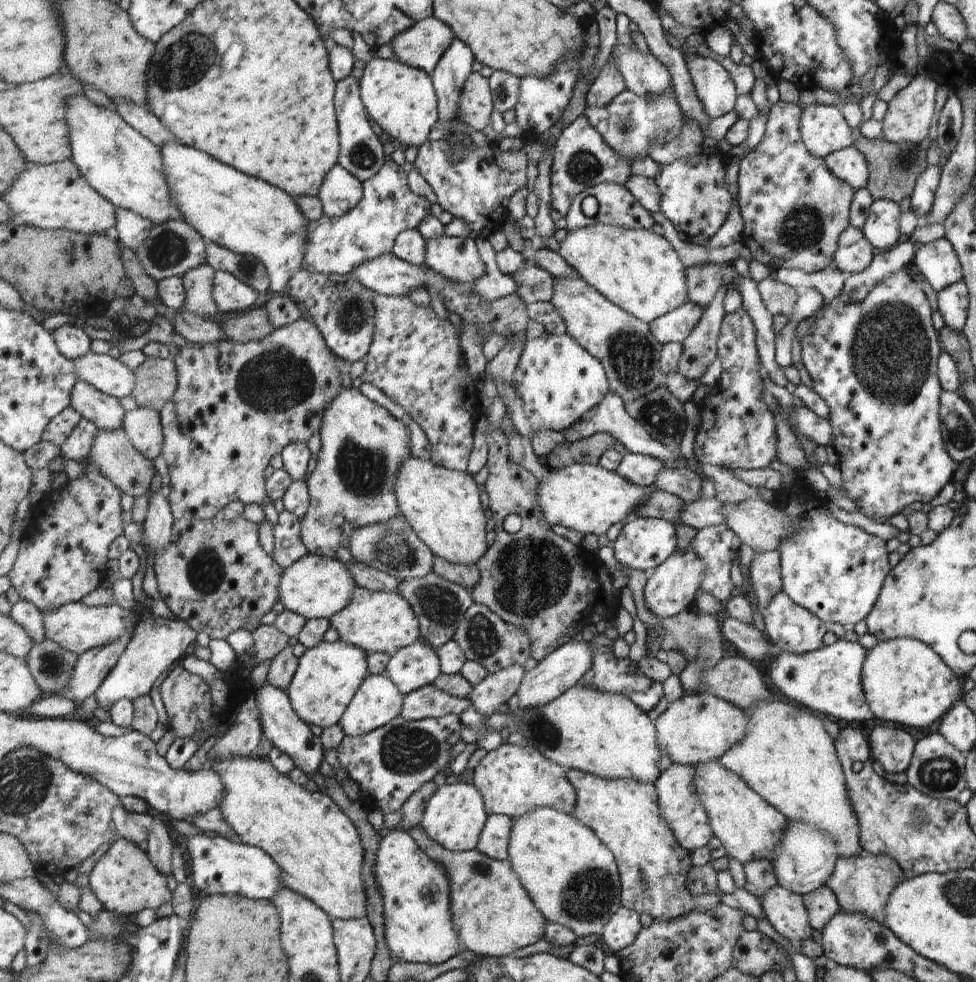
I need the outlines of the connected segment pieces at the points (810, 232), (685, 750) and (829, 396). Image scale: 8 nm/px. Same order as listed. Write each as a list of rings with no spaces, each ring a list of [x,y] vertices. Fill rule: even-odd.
[[[778,101],[776,104],[771,106],[769,113],[767,114],[765,133],[761,142],[751,152],[748,152],[740,163],[736,200],[738,200],[740,216],[742,216],[742,220],[744,221],[741,241],[742,244],[744,244],[744,246],[751,252],[752,258],[756,259],[760,264],[767,266],[770,270],[787,268],[800,269],[807,273],[813,273],[824,270],[834,262],[833,258],[837,252],[840,233],[850,224],[849,211],[852,210],[853,196],[856,194],[856,190],[846,181],[835,177],[830,168],[828,168],[825,159],[812,156],[812,154],[808,152],[808,149],[804,146],[801,139],[800,128],[802,114],[804,114],[804,110],[800,105],[794,103]]]
[[[706,692],[685,693],[682,698],[668,703],[665,712],[655,720],[655,723],[657,724],[662,754],[668,756],[673,763],[690,766],[720,760],[730,747],[736,746],[736,744],[741,743],[742,739],[745,739],[748,726],[746,712],[730,701]]]
[[[906,269],[900,270],[886,276],[880,281],[860,302],[846,301],[840,295],[832,299],[827,304],[817,310],[814,314],[814,320],[810,322],[810,328],[801,338],[802,346],[802,365],[808,371],[810,378],[813,380],[813,389],[822,397],[829,408],[828,420],[831,426],[832,436],[830,444],[833,446],[838,455],[839,470],[841,472],[842,486],[846,494],[864,516],[868,516],[874,522],[886,523],[890,516],[900,514],[906,506],[914,502],[930,502],[942,488],[944,484],[951,482],[950,478],[954,476],[958,464],[953,457],[948,456],[942,433],[940,430],[940,397],[944,389],[941,387],[940,377],[936,376],[936,360],[941,356],[942,348],[938,344],[938,334],[932,326],[930,318],[932,310],[930,304],[924,296],[924,292],[912,282],[912,278],[906,274]]]

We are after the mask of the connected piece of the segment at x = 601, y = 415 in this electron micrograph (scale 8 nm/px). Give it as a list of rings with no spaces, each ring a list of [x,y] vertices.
[[[608,393],[599,403],[598,410],[589,420],[580,420],[574,423],[569,429],[563,431],[565,440],[568,443],[591,438],[595,433],[608,433],[616,440],[621,440],[630,453],[648,455],[663,461],[675,461],[681,454],[675,448],[665,447],[661,442],[654,440],[647,430],[632,418],[625,409],[623,400],[616,393]]]

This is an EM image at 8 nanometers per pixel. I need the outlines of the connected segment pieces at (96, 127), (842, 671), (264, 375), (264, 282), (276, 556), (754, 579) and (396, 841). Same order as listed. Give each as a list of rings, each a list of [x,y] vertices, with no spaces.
[[[86,95],[79,99],[70,98],[67,105],[73,159],[98,192],[117,205],[118,209],[130,209],[156,224],[185,220],[173,195],[164,152],[160,146],[128,124],[118,111],[100,108]]]
[[[837,639],[826,648],[806,654],[781,652],[770,662],[772,682],[790,700],[846,724],[864,723],[875,718],[863,689],[863,662],[867,650],[859,640]]]
[[[302,317],[288,326],[278,327],[262,340],[245,343],[236,343],[230,340],[212,344],[190,343],[190,346],[180,348],[180,352],[174,358],[179,370],[180,386],[174,400],[169,402],[161,412],[162,422],[165,426],[164,457],[170,468],[172,490],[169,498],[177,520],[186,517],[206,520],[221,516],[225,508],[234,501],[242,501],[245,505],[248,503],[260,505],[264,502],[264,498],[266,501],[269,500],[267,484],[264,484],[264,470],[268,466],[268,460],[274,454],[280,454],[286,444],[307,443],[312,435],[320,434],[322,420],[324,420],[324,414],[328,410],[329,404],[344,390],[344,378],[342,378],[338,364],[334,366],[334,358],[330,354],[331,350],[327,347],[322,332],[309,318]]]
[[[207,243],[208,264],[218,271],[234,273],[258,292],[266,292],[269,278],[262,262],[255,256],[234,252],[218,243]]]
[[[284,509],[278,513],[278,522],[273,525],[272,558],[283,568],[288,568],[309,552],[301,541],[301,519]]]
[[[778,551],[756,553],[751,561],[749,576],[760,612],[782,591],[780,563]]]
[[[406,831],[388,832],[381,838],[377,853],[374,876],[383,903],[384,938],[394,959],[406,962],[427,962],[439,965],[448,956],[466,950],[452,917],[452,889],[445,868],[431,858]]]

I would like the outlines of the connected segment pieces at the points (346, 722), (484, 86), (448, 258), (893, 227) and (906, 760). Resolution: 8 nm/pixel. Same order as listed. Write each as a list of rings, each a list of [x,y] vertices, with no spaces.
[[[368,675],[358,687],[339,725],[343,733],[359,737],[384,727],[400,714],[402,694],[386,675]]]
[[[472,71],[464,83],[459,100],[457,118],[468,128],[481,132],[490,124],[492,114],[492,101],[488,79]]]
[[[442,235],[427,242],[426,266],[447,279],[474,284],[485,274],[485,264],[480,258],[474,237]]]
[[[876,199],[870,205],[870,212],[861,231],[874,248],[888,250],[898,242],[898,216],[898,203],[888,202],[888,199]]]
[[[876,726],[870,733],[870,744],[875,761],[882,764],[885,772],[904,772],[908,770],[913,760],[914,740],[908,732],[900,730],[900,728],[886,728],[885,726]]]

